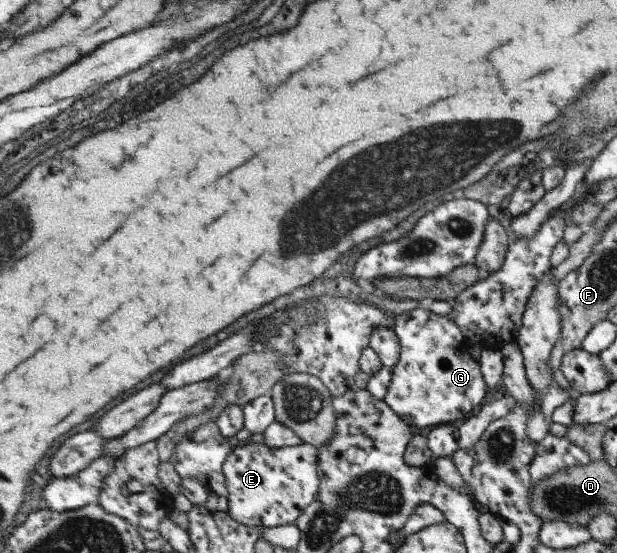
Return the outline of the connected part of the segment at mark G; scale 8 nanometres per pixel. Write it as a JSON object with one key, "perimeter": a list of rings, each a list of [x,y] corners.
{"perimeter":[[[414,309],[395,317],[394,326],[402,352],[399,363],[392,369],[392,382],[384,401],[411,427],[427,428],[441,422],[453,424],[459,418],[467,418],[467,414],[487,398],[491,387],[483,377],[480,362],[471,355],[474,342],[463,335],[453,319],[438,316],[429,310]]]}

